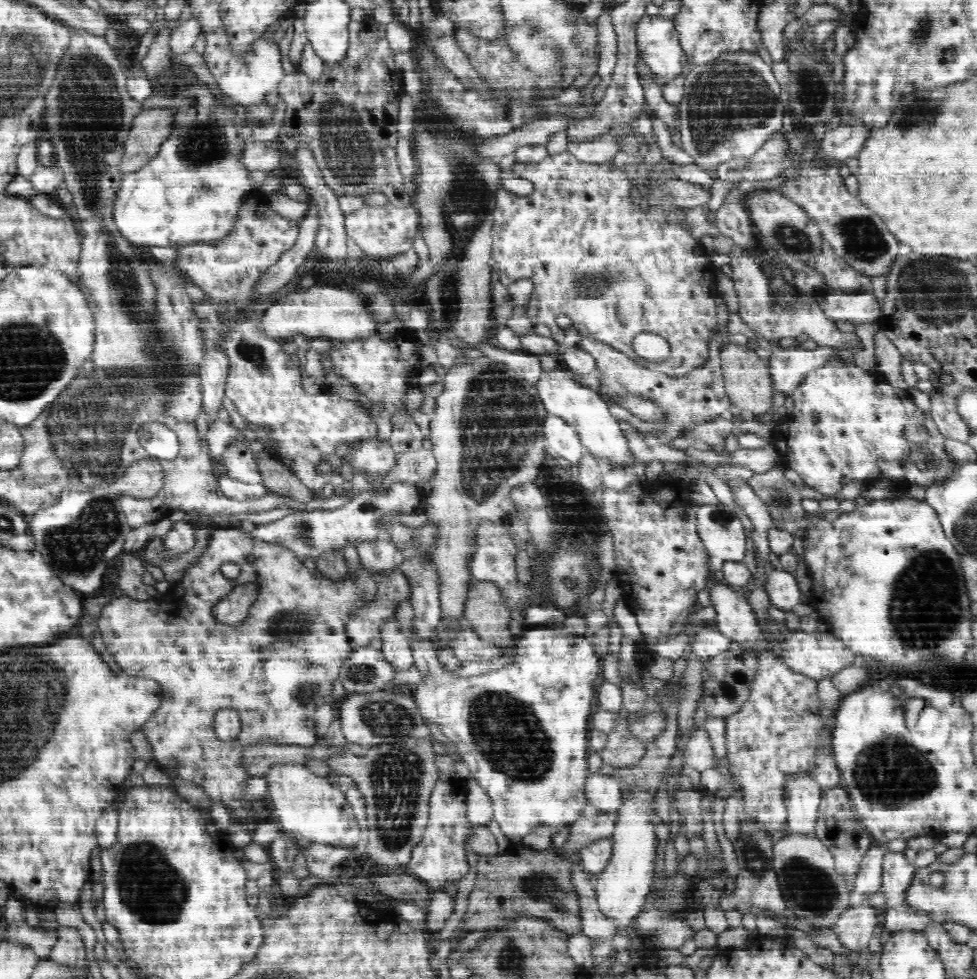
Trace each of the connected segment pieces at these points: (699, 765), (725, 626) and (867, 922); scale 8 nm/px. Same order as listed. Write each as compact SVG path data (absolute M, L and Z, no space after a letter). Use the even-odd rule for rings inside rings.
M698 725L689 736L684 746L685 764L698 772L704 772L715 766L715 754L712 741L708 737L708 731L704 725Z
M724 582L710 588L710 604L716 611L712 625L724 636L741 646L754 648L757 654L762 650L764 634L760 630L760 620L746 597Z
M863 903L859 907L846 909L832 926L832 932L838 935L838 940L846 950L862 951L870 944L870 939L877 928L877 918L880 909Z

